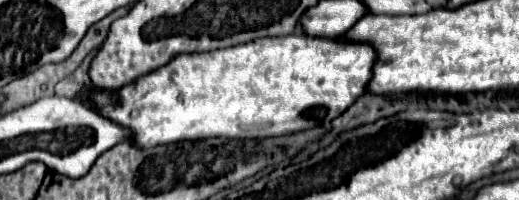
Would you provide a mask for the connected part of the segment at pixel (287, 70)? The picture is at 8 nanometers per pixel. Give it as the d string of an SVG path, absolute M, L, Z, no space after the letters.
M306 33L264 37L246 45L226 47L224 51L178 55L172 63L160 67L160 71L152 71L152 75L144 75L136 83L120 89L120 103L116 103L108 91L90 93L90 99L98 105L100 115L108 115L108 119L116 119L116 123L132 127L132 131L136 131L134 145L144 149L184 139L288 135L340 117L360 95L366 93L376 57L376 49L370 43L312 37Z

